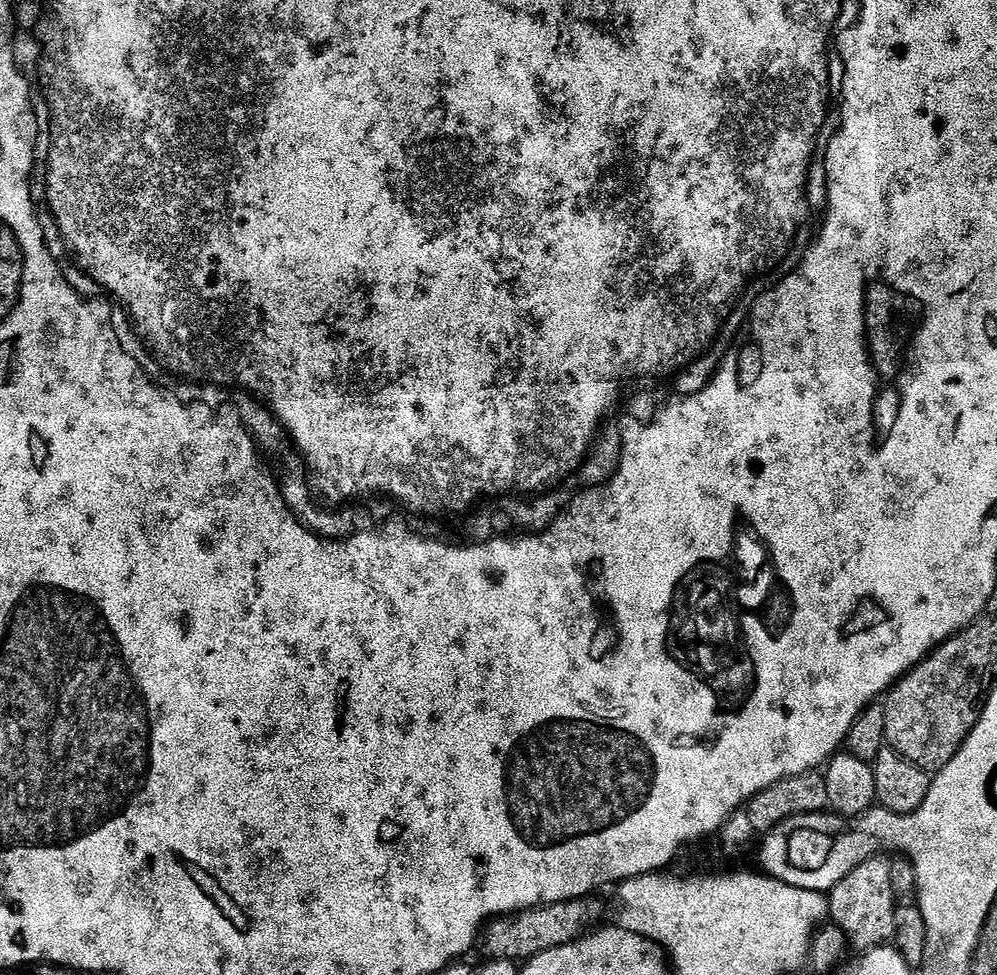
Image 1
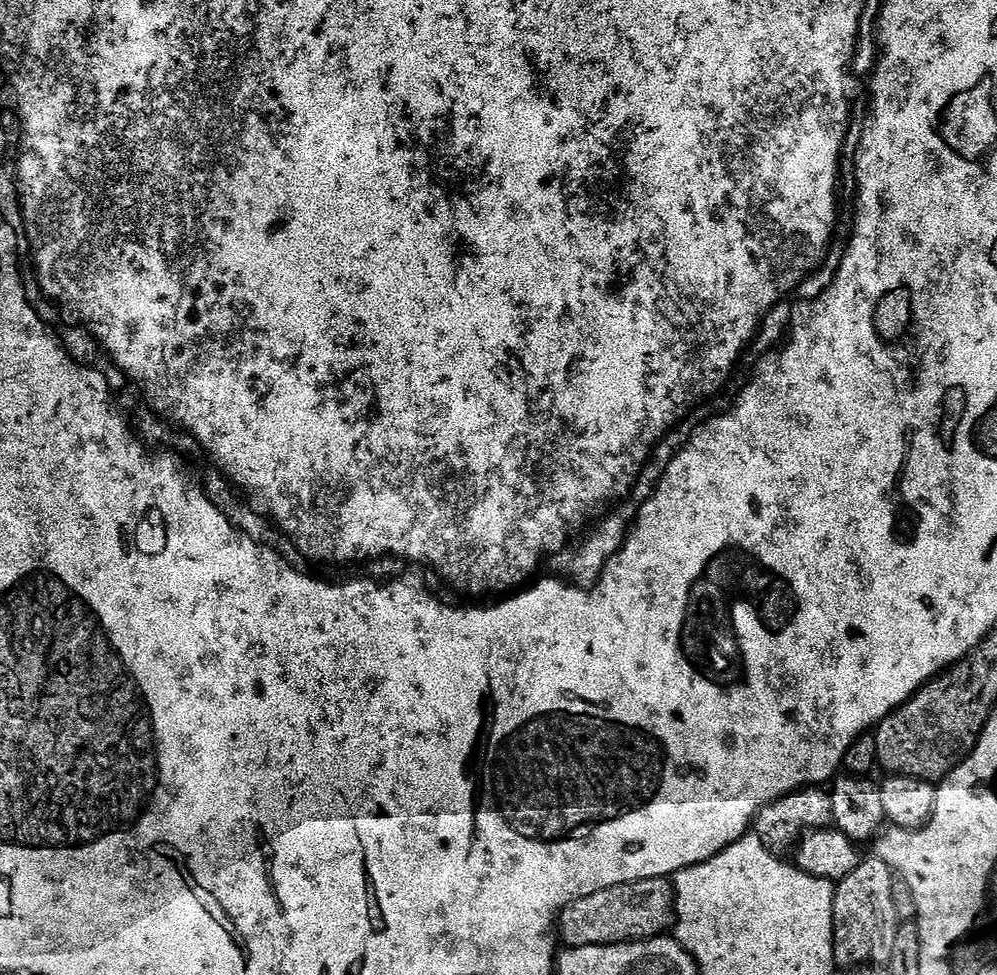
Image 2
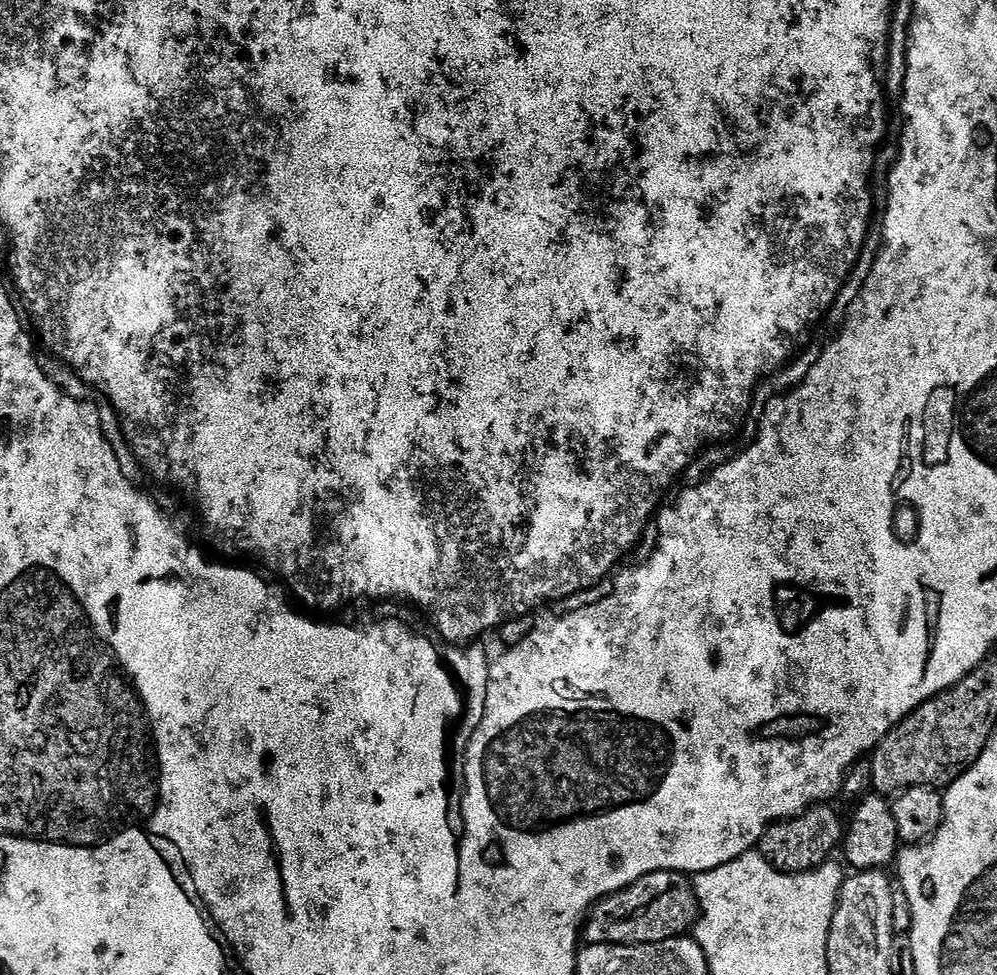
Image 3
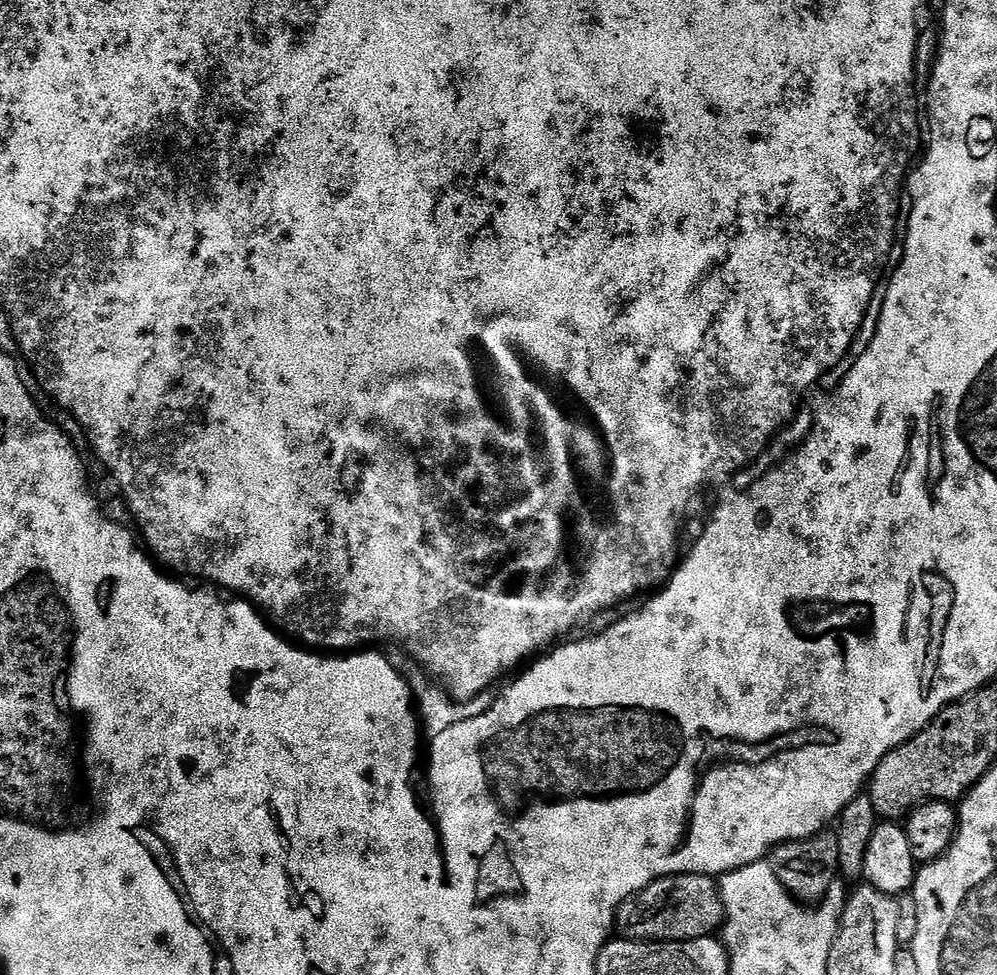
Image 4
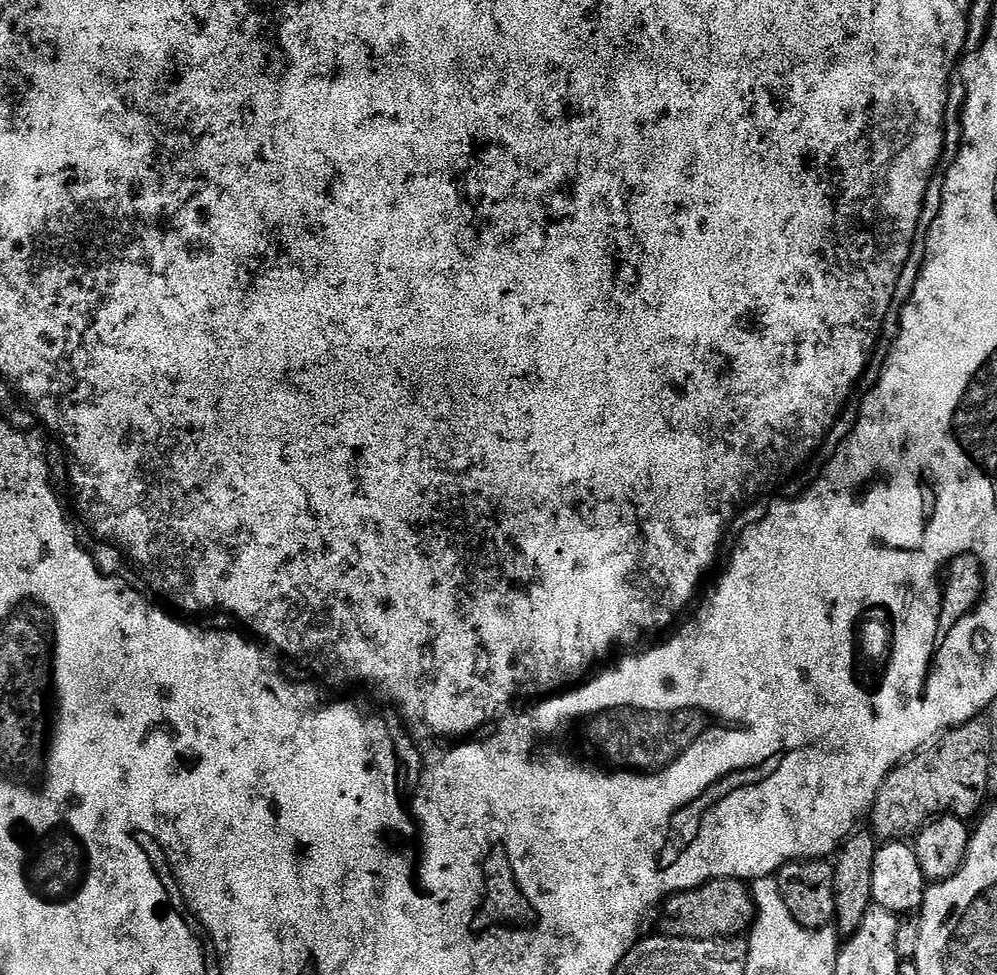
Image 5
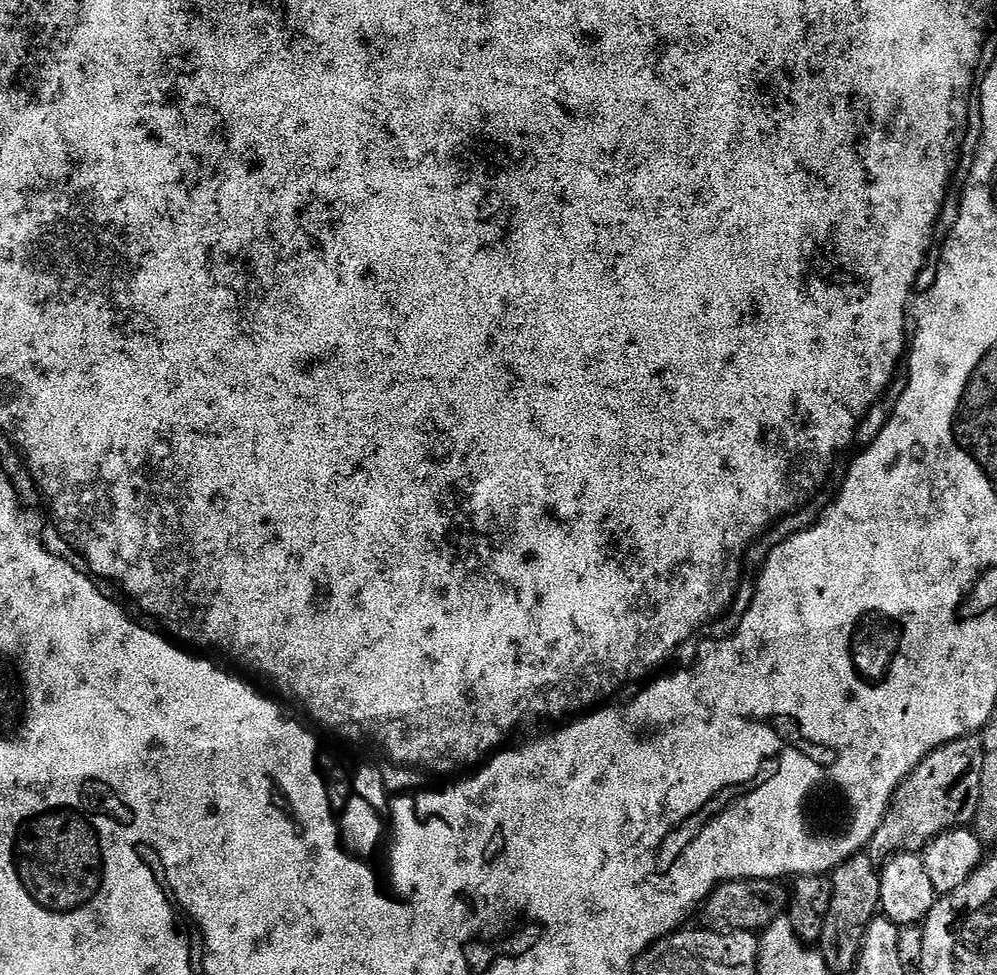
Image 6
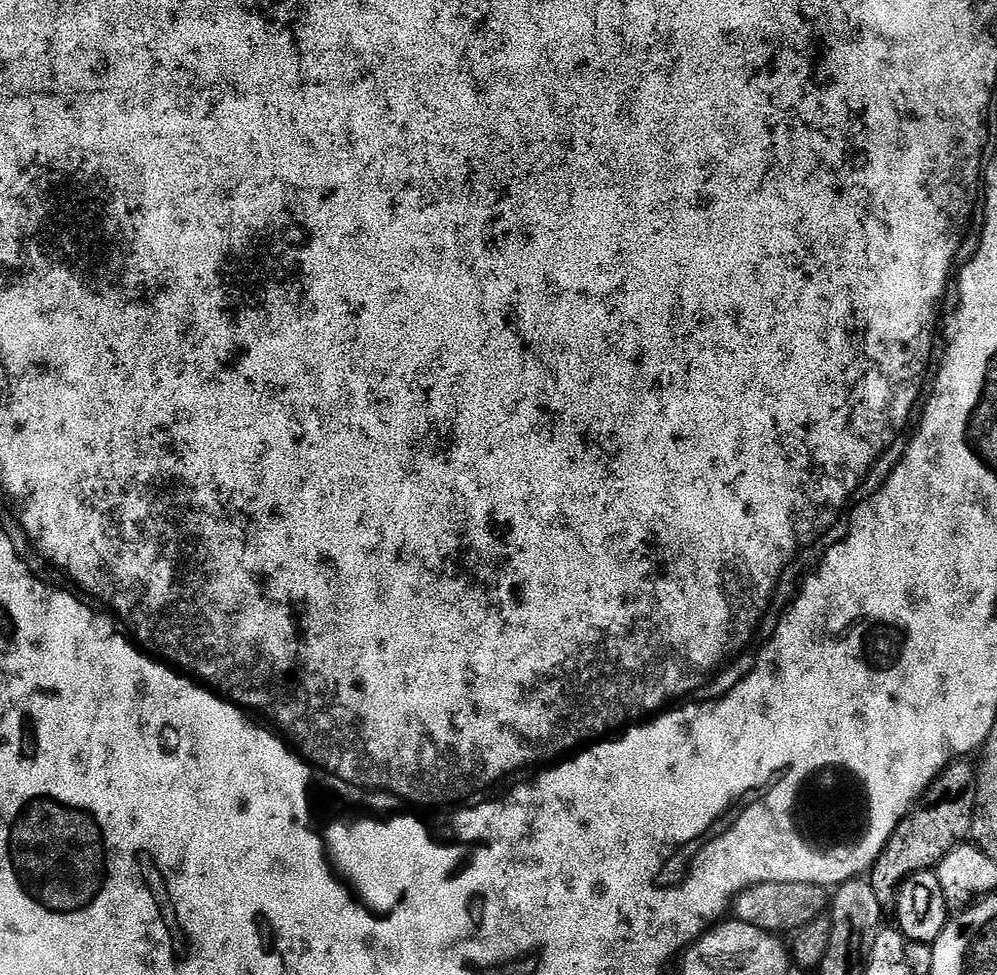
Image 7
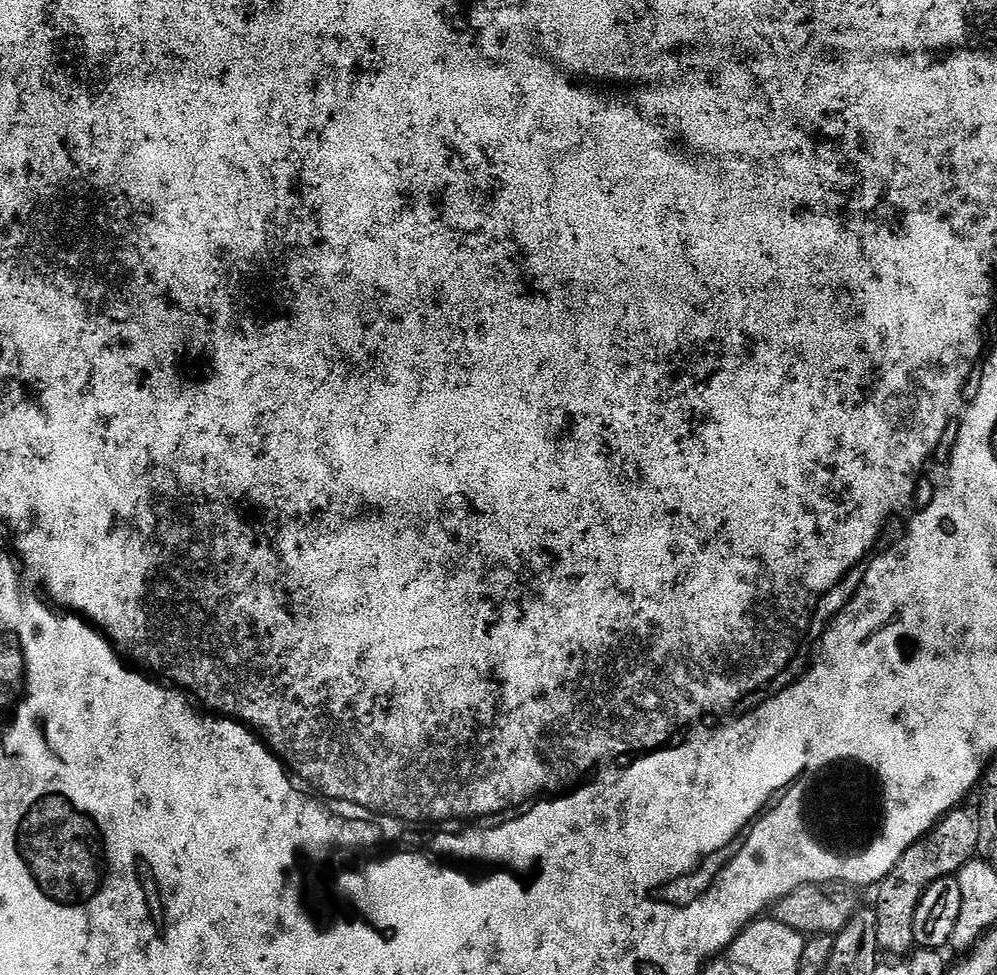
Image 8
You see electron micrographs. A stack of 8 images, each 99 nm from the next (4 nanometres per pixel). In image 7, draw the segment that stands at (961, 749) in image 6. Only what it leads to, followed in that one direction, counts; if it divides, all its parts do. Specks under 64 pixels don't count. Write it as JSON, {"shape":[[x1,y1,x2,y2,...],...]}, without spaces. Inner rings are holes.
{"shape":[[953,762,944,769,928,789,928,805,917,807,894,830,890,842,870,869,870,883,878,902,885,910,895,909,904,881,914,874,935,869,957,844,969,839,972,814,976,811,976,777,978,768,972,762]]}

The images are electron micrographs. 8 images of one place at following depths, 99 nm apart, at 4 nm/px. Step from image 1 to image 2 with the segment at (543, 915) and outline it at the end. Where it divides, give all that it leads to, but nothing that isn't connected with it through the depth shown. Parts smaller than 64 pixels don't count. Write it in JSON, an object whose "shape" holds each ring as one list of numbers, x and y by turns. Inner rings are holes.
{"shape":[[663,876,610,886,606,890,598,890,598,894,578,898,578,902,559,912,558,940,565,949,653,940,673,927,675,907,673,881]]}

